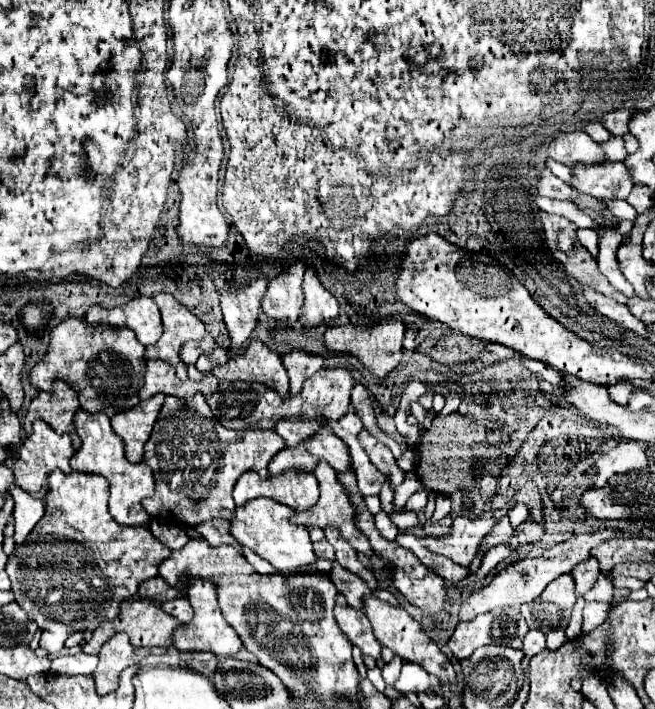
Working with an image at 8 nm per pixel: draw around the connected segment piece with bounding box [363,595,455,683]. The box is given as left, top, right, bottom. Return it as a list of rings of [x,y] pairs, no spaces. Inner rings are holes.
[[[367,595],[363,599],[363,607],[365,607],[365,615],[367,619],[371,621],[373,625],[373,631],[375,631],[375,637],[381,645],[389,647],[395,655],[411,661],[411,663],[417,663],[421,665],[425,671],[429,671],[431,675],[435,675],[441,683],[445,681],[455,681],[455,671],[453,671],[453,665],[451,661],[439,651],[439,647],[429,639],[429,635],[423,631],[423,627],[405,611],[405,609],[399,609],[399,607],[393,607],[373,595]]]

